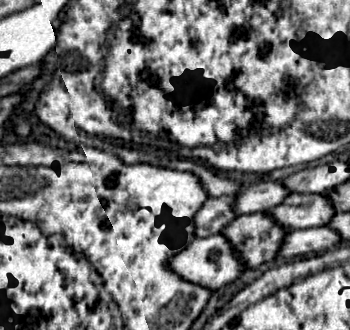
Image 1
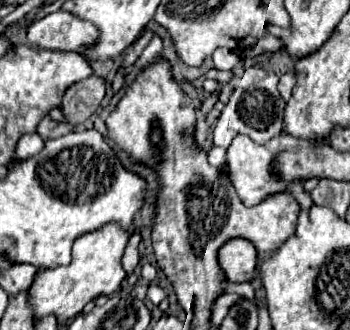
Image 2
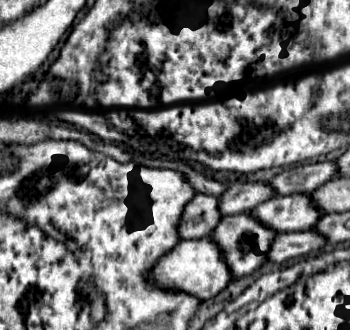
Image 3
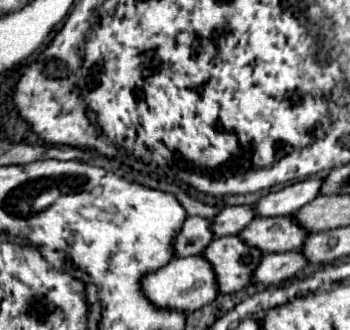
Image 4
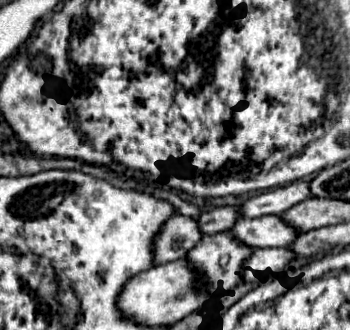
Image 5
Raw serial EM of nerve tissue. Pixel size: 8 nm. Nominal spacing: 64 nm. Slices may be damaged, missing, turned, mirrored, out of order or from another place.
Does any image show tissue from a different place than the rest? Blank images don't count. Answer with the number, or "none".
2

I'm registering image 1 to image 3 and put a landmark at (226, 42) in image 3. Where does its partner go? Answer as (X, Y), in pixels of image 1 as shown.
(219, 5)

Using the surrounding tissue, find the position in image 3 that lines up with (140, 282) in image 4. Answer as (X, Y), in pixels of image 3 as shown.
(129, 274)

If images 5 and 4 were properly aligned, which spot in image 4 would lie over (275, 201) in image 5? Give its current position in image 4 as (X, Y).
(275, 206)

